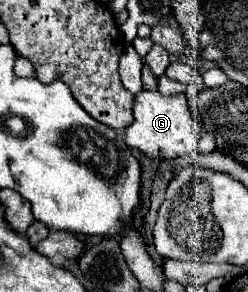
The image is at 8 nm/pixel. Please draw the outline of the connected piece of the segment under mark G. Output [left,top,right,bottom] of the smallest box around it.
[125,91,201,159]

